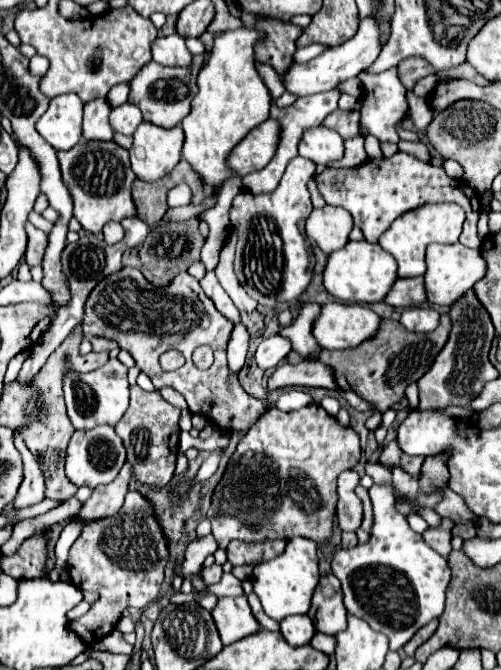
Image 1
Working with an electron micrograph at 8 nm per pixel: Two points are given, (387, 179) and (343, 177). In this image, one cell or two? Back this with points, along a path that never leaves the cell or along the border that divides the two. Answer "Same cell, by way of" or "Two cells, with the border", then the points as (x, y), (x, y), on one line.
Same cell, by way of (364, 186)

